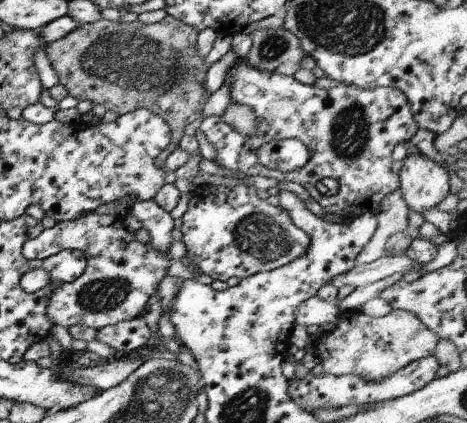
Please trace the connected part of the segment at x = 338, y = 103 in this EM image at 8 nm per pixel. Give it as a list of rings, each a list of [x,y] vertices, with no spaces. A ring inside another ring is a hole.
[[[241,58],[238,61],[234,62],[234,65],[229,68],[226,77],[224,78],[224,82],[227,82],[229,88],[229,98],[231,103],[235,104],[245,104],[248,106],[255,115],[255,132],[250,134],[249,136],[243,136],[240,132],[236,132],[231,126],[227,125],[223,122],[221,116],[211,116],[207,118],[199,118],[201,120],[201,124],[198,129],[203,133],[207,142],[213,145],[213,150],[216,151],[215,163],[219,166],[223,166],[227,170],[231,170],[231,172],[239,172],[239,174],[243,174],[243,176],[250,175],[259,175],[275,178],[277,181],[291,181],[300,184],[307,192],[309,193],[310,198],[313,198],[319,206],[324,210],[325,213],[335,213],[343,218],[354,219],[355,217],[361,216],[362,214],[375,214],[377,210],[379,210],[380,202],[383,200],[383,197],[390,192],[393,192],[398,187],[398,176],[391,172],[391,152],[395,146],[400,145],[403,141],[409,140],[410,136],[417,130],[418,126],[415,124],[414,118],[411,116],[410,104],[408,103],[407,97],[400,92],[399,89],[381,86],[375,87],[372,89],[362,89],[356,87],[355,85],[346,85],[345,83],[339,83],[337,86],[334,86],[332,89],[319,89],[314,87],[313,85],[304,85],[295,81],[292,76],[280,75],[277,73],[270,73],[267,71],[262,71],[249,64],[244,63]],[[279,138],[297,138],[302,143],[303,146],[307,149],[309,153],[307,162],[298,169],[289,172],[280,172],[275,171],[273,169],[268,169],[264,167],[262,164],[259,164],[254,159],[254,150],[258,149],[262,144],[268,143],[269,141],[279,140]],[[323,178],[333,178],[335,182],[337,182],[338,187],[335,194],[331,196],[317,194],[315,189],[315,184],[319,182],[319,180],[323,180]]]

